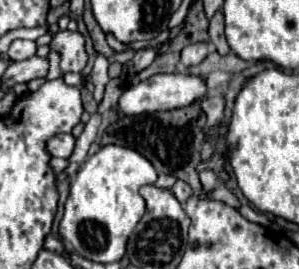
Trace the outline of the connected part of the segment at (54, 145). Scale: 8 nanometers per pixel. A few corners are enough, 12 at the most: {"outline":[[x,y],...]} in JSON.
{"outline":[[71,134],[47,142],[47,154],[69,158],[75,146]]}

